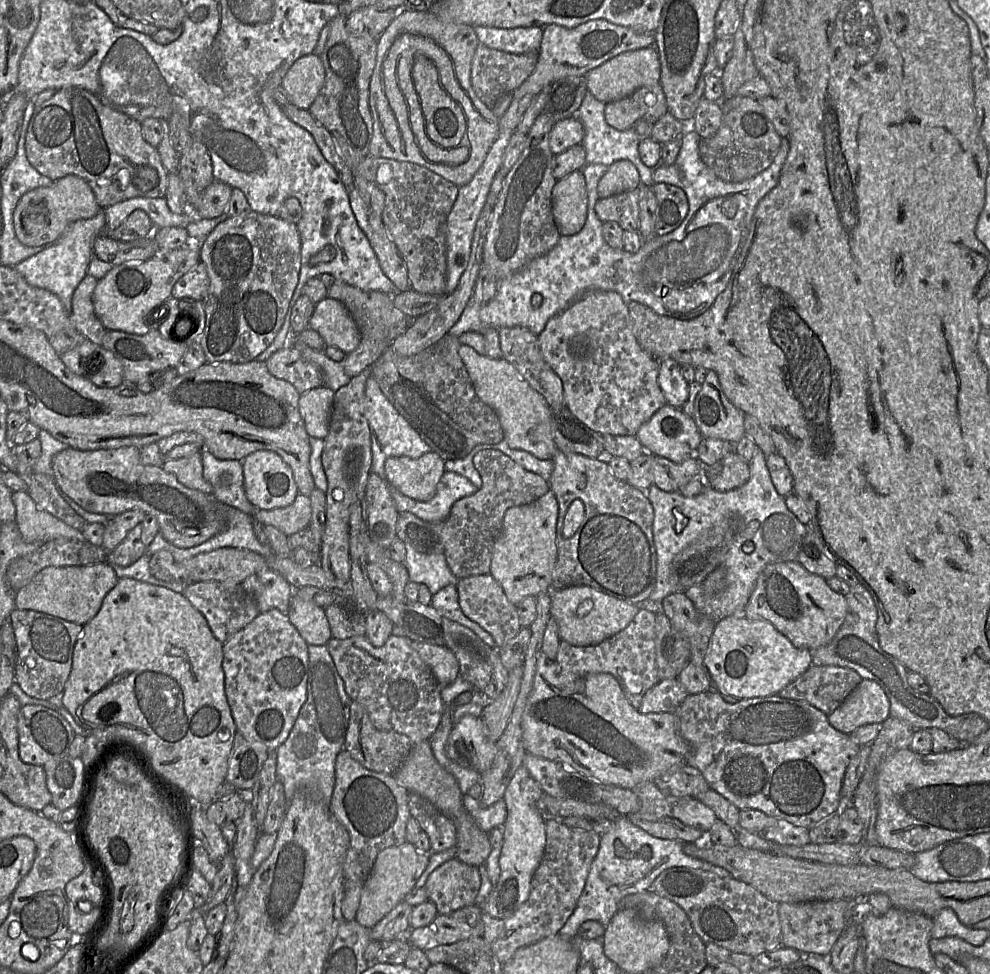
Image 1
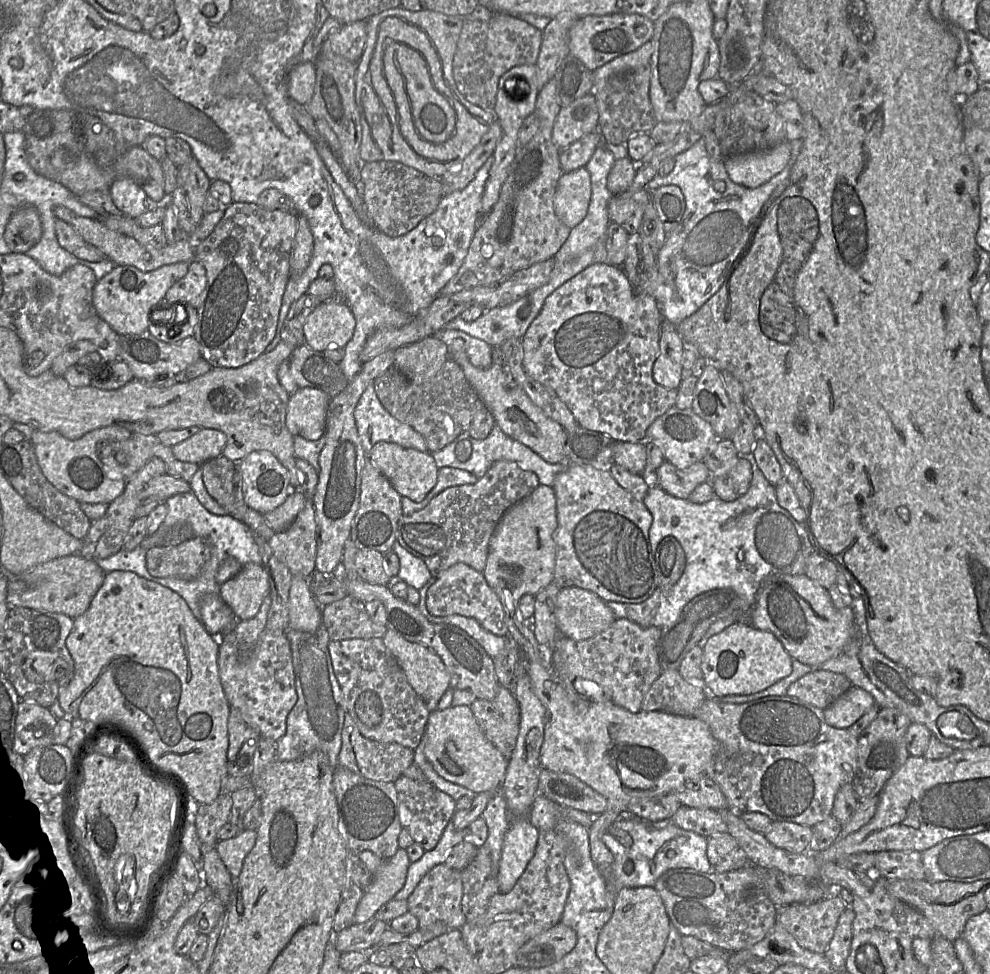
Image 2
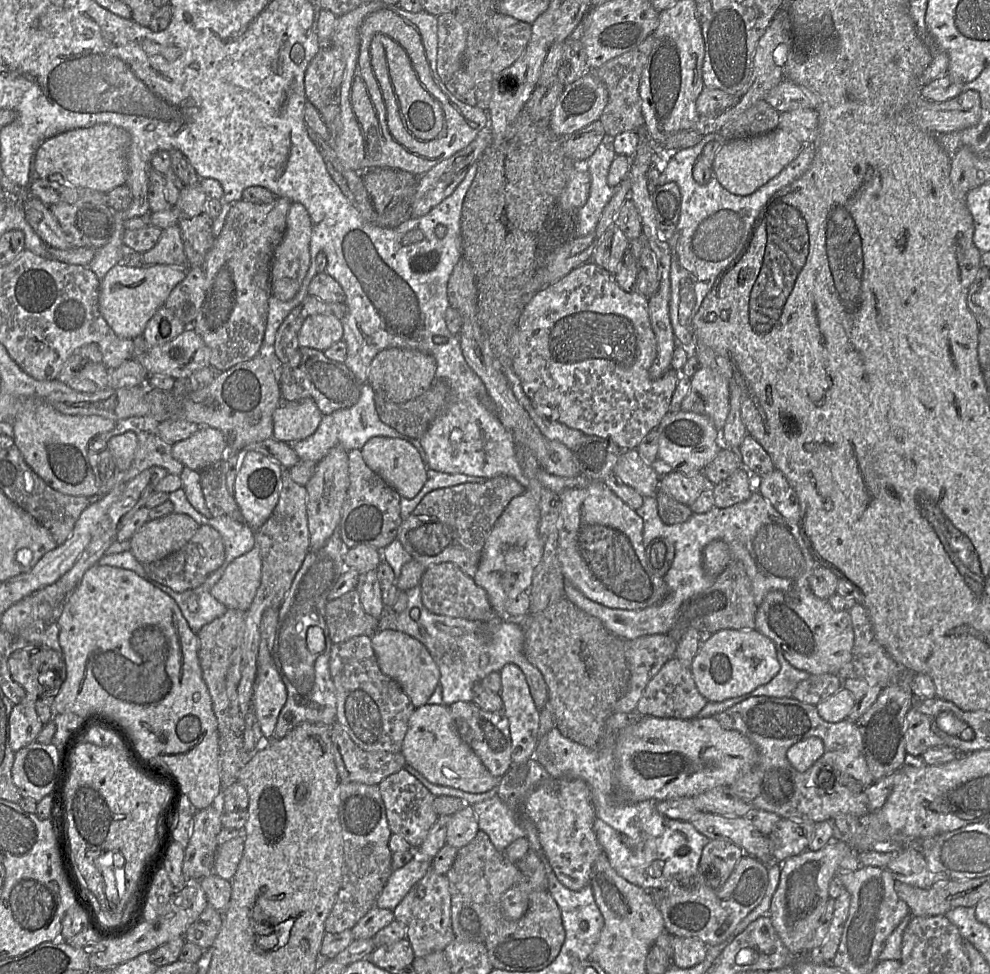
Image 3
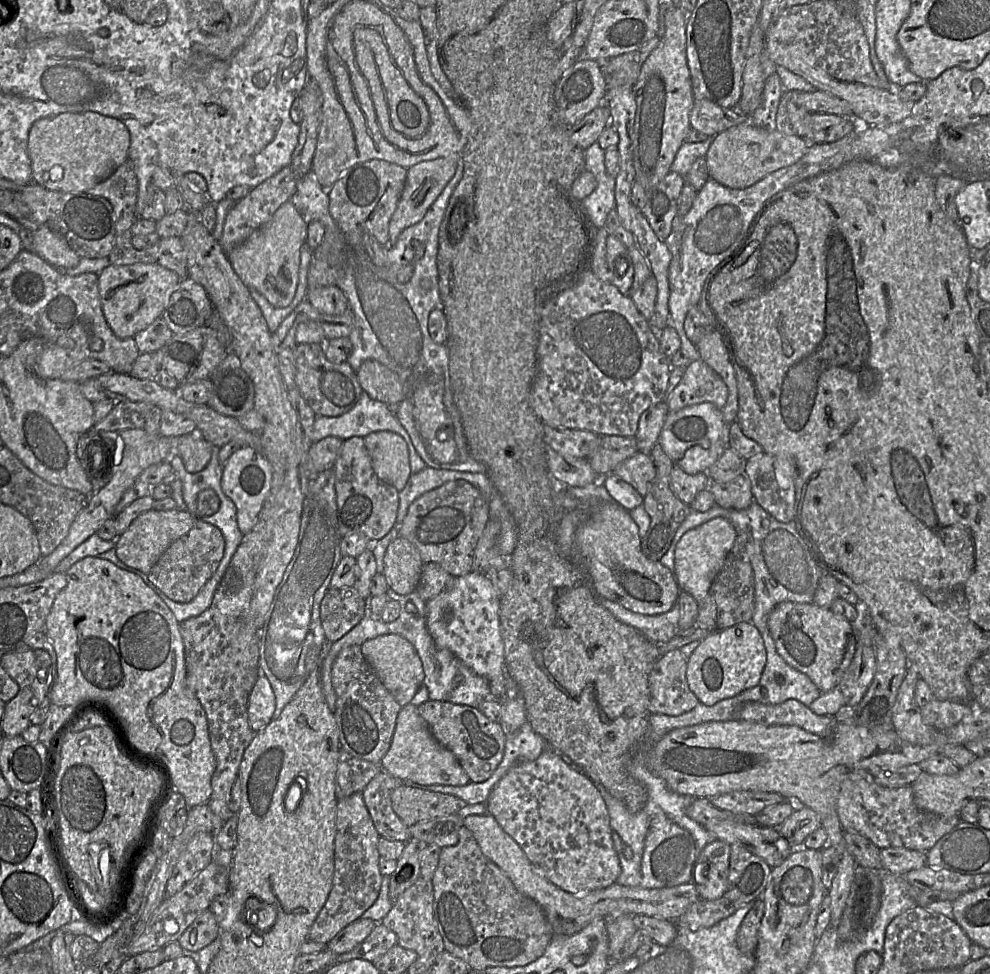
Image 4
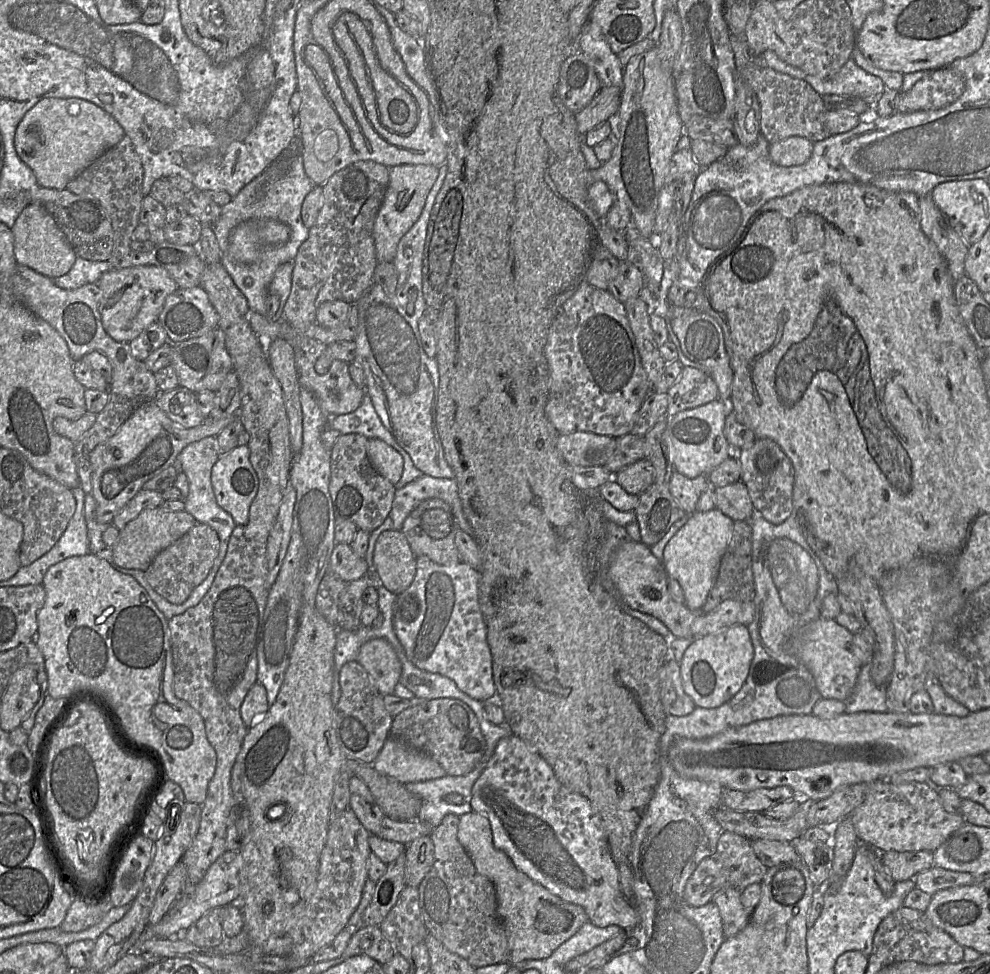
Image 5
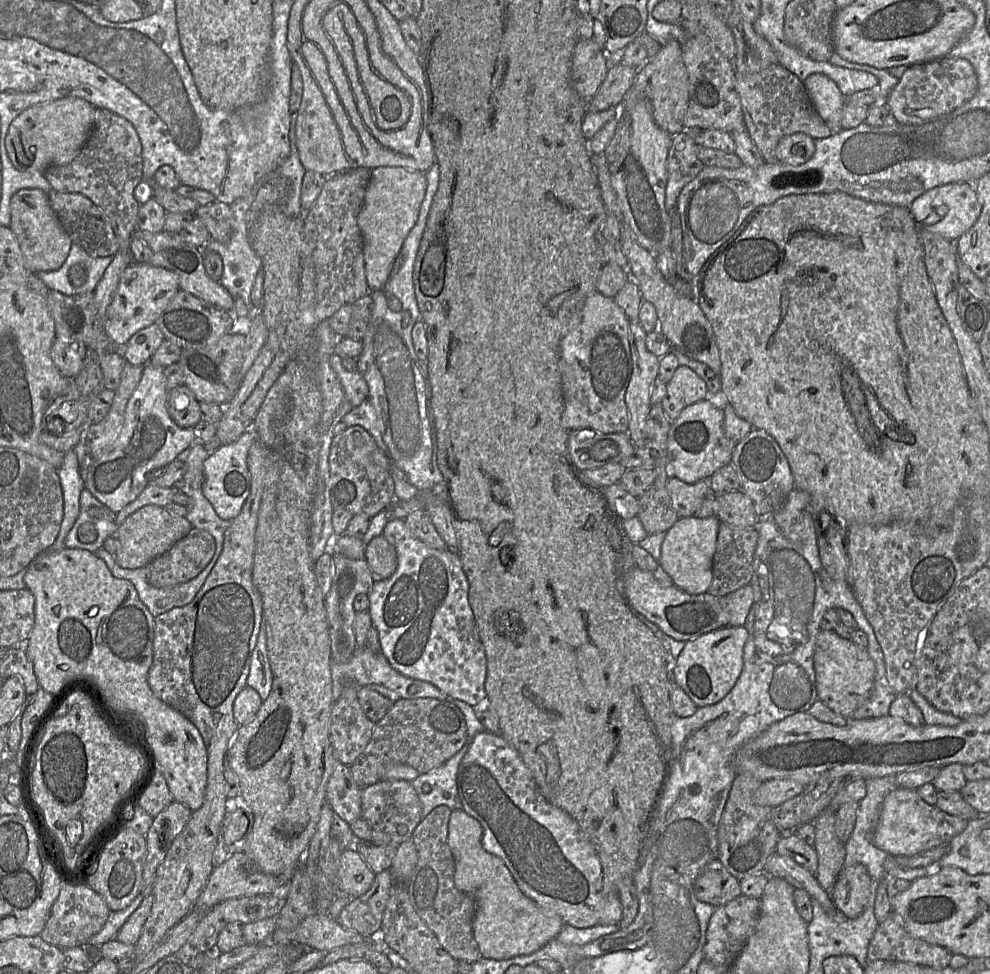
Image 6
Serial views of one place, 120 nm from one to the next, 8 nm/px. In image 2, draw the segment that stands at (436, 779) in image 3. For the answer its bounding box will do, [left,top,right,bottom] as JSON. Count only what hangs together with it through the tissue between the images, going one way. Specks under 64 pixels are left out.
[421,706,509,793]

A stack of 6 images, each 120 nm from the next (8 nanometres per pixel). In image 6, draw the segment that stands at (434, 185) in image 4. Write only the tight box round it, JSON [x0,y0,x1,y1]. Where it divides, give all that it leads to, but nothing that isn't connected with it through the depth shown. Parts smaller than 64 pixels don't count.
[357,167,427,292]

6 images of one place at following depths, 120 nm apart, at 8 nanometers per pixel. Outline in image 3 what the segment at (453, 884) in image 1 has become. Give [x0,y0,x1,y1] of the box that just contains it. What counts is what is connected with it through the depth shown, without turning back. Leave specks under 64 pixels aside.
[393,869,454,957]

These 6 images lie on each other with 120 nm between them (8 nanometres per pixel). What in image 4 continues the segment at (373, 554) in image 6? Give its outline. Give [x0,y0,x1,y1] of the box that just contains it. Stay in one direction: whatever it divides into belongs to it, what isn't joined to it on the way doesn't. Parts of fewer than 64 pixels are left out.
[382,536,423,595]

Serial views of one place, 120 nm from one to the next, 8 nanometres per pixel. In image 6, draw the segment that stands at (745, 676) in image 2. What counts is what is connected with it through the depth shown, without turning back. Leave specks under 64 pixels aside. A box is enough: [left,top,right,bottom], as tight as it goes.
[670,626,748,707]

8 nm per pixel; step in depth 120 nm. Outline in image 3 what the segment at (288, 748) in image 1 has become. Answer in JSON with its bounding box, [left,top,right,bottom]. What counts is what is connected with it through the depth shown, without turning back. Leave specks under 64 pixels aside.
[271,530,345,739]

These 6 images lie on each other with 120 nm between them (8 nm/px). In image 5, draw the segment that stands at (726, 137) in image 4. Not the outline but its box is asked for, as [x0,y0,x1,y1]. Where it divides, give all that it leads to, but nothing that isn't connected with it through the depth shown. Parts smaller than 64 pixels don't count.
[768,136,813,166]

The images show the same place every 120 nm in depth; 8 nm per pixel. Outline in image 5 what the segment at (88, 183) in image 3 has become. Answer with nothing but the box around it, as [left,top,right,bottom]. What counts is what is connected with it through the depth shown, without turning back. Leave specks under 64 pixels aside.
[14,98,125,190]

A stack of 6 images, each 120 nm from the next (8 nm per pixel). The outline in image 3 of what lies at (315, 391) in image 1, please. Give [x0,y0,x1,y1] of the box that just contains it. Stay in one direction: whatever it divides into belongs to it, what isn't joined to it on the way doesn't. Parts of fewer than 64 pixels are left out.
[273,398,322,443]

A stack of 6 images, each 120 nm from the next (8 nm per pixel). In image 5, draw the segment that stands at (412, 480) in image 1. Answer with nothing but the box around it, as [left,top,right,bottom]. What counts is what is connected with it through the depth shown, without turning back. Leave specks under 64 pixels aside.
[367,438,403,485]

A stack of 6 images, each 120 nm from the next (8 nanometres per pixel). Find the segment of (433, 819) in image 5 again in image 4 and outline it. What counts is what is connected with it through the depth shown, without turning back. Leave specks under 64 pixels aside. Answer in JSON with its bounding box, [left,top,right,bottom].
[404,774,502,804]

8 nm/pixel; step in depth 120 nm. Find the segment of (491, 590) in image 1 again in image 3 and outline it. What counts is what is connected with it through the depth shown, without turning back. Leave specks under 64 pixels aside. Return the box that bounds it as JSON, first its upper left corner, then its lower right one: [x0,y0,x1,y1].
[420,563,497,623]

